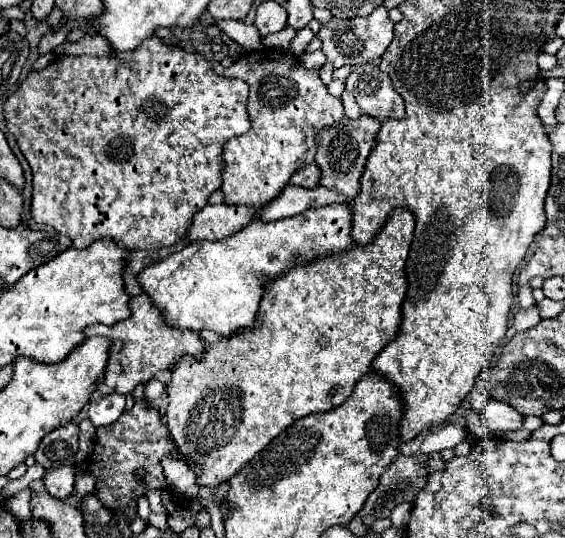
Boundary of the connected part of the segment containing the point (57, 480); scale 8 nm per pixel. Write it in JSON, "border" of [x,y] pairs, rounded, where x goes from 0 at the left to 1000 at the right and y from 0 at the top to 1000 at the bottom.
{"border":[[[104,868],[104,872],[90,872],[80,875],[76,898],[83,905],[83,913],[101,924],[101,928],[115,928],[119,920],[129,916],[129,868]]]}

